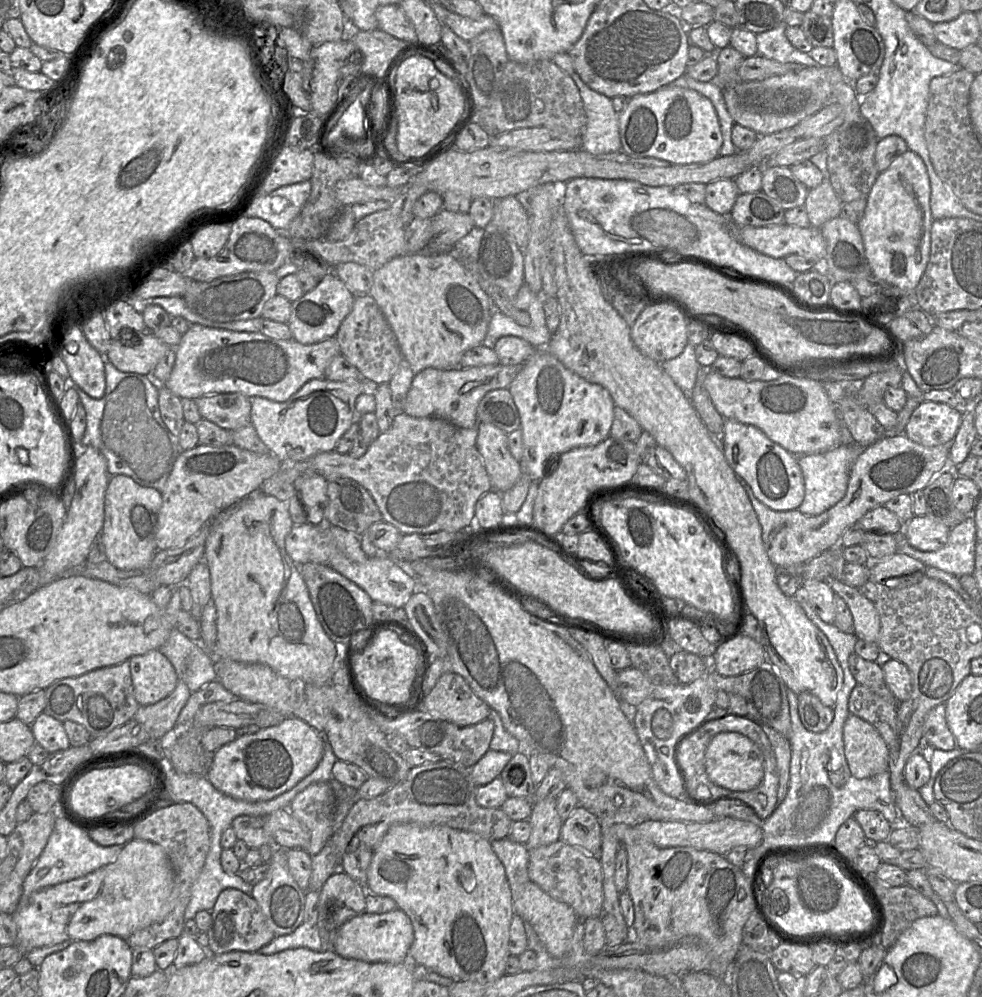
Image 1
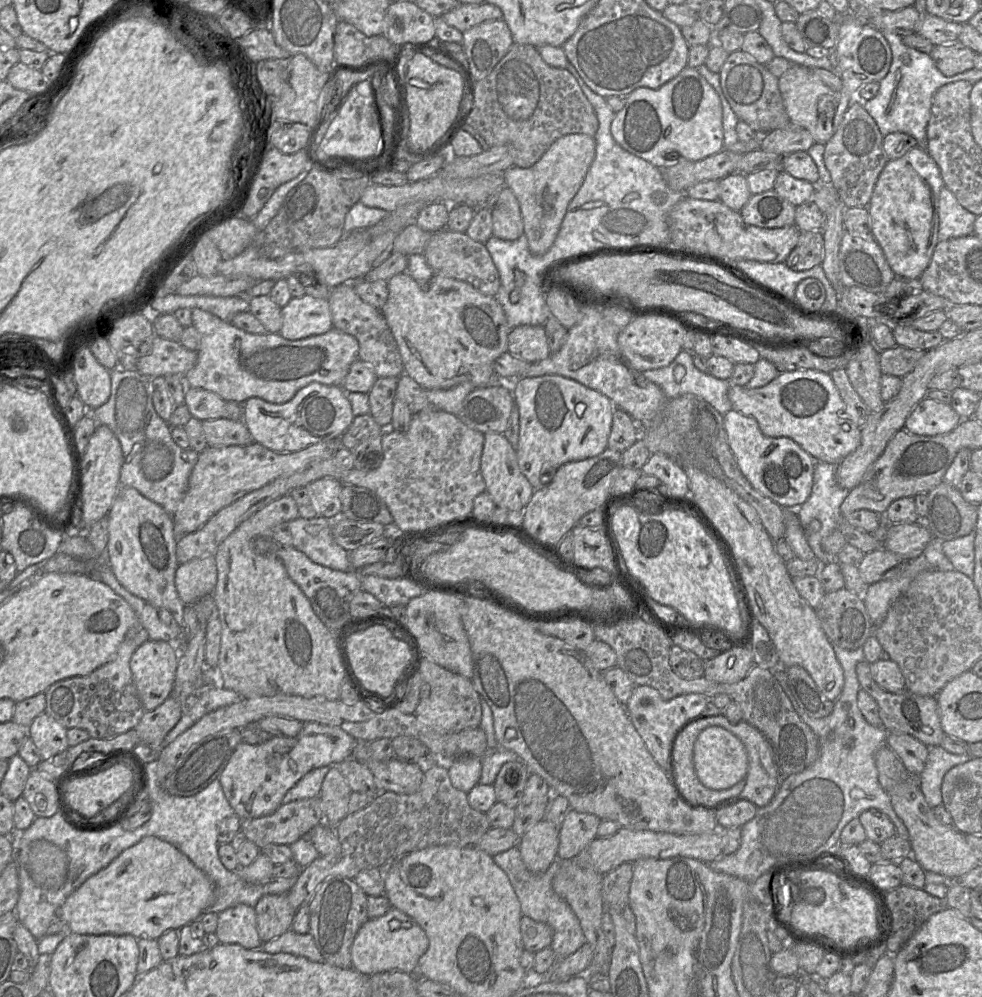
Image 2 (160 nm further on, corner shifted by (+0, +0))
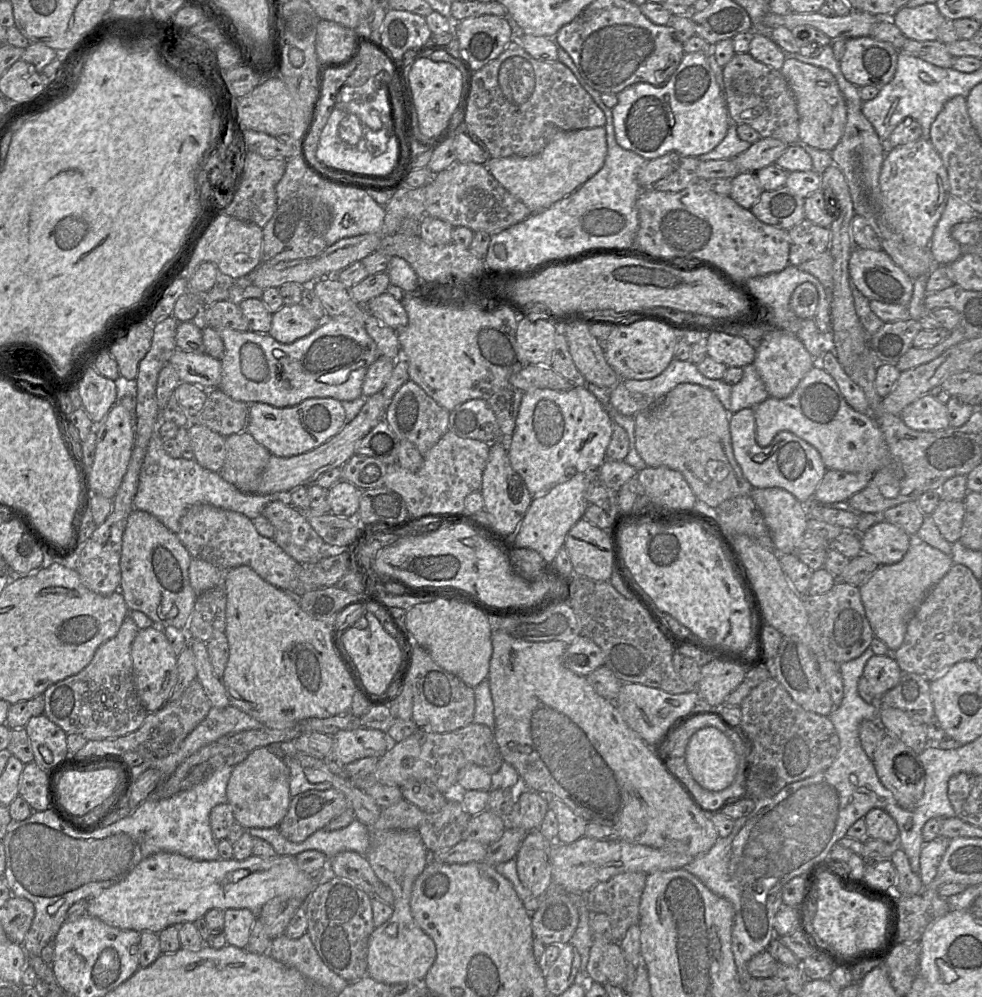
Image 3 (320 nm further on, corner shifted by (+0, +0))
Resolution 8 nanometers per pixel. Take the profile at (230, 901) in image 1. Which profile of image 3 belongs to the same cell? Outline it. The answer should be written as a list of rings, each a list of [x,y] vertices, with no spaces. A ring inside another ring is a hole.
[[[233,908],[224,910],[222,933],[229,945],[244,949],[248,945],[250,930],[257,918],[249,909]]]

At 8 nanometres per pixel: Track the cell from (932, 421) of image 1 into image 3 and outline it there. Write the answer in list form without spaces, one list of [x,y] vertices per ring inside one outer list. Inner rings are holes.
[[[929,393],[907,405],[900,417],[907,427],[916,431],[937,431],[949,427],[946,405]]]

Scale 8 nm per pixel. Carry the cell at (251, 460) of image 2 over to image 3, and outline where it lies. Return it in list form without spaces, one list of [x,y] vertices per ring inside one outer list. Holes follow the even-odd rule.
[[[381,392],[366,398],[366,402],[357,416],[332,438],[306,453],[292,457],[271,455],[267,466],[260,476],[257,493],[260,495],[292,491],[300,486],[313,484],[323,473],[343,466],[354,454],[359,441],[384,419],[390,401]]]

